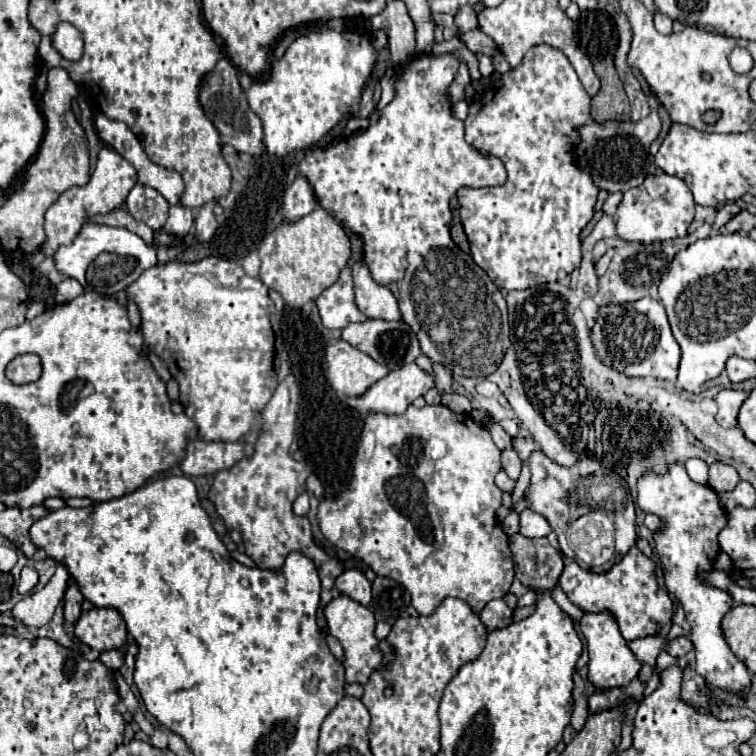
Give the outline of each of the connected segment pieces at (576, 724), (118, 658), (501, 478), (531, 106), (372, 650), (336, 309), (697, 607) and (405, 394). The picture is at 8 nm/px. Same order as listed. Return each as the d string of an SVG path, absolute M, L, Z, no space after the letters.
M578 672L574 674L574 712L572 712L572 728L578 732L582 730L584 722L588 718L588 698L584 694L584 680L578 676Z
M106 650L100 654L100 660L110 668L110 670L118 670L124 664L124 654L122 650Z
M500 470L500 472L498 472L498 476L496 476L496 486L498 486L502 492L508 492L508 494L512 494L512 492L514 492L514 488L516 488L514 480L510 480L510 478L506 476L506 472L504 472L504 470Z
M546 44L530 48L522 64L506 72L502 78L506 80L492 84L478 100L470 104L470 114L464 124L466 142L498 156L508 170L508 180L504 186L494 188L462 188L456 196L474 262L498 288L526 290L568 276L574 268L580 268L582 262L580 232L592 220L600 192L598 186L594 186L594 178L580 170L574 156L574 148L580 142L578 128L592 120L590 96L586 94L568 58L560 50Z
M344 594L334 598L326 610L326 620L328 620L328 628L330 634L334 634L342 648L344 648L344 668L346 668L346 682L358 682L358 684L366 684L370 680L370 674L374 670L382 668L382 652L378 648L378 638L374 636L374 628L376 628L376 620L374 614L362 606L360 602L354 602L352 598L346 598Z
M346 266L334 286L316 298L316 306L326 328L346 328L350 322L364 322L366 316L354 306L354 286L350 266Z
M672 466L664 476L644 474L638 478L636 502L644 512L662 518L662 528L654 532L656 552L664 566L666 586L682 602L686 620L692 626L690 640L696 648L696 672L718 688L744 694L744 690L750 688L748 668L730 652L722 634L722 618L728 614L734 600L728 592L706 586L696 578L698 570L712 568L712 562L720 552L716 536L726 526L726 512L718 504L716 492L710 486L692 482L684 466Z
M412 362L378 380L362 398L348 398L346 402L360 412L402 414L418 396L424 396L434 386L434 372L424 372Z

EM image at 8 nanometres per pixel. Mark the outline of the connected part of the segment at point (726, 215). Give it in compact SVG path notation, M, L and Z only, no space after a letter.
M730 202L730 204L726 204L724 208L720 208L718 210L718 214L716 214L716 220L714 220L714 230L718 230L718 228L722 228L734 214L738 214L742 208L736 204L736 202Z

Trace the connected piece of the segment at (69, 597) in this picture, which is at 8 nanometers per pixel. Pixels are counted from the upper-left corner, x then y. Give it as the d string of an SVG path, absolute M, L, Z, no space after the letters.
M72 580L66 588L66 594L64 594L64 618L66 618L66 622L74 624L78 620L82 600L84 600L84 596L80 594L80 586Z

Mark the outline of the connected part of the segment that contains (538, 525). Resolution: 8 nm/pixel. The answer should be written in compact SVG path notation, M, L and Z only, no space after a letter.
M524 508L520 512L520 534L526 538L542 538L552 532L546 518L540 514L534 514L530 508Z

